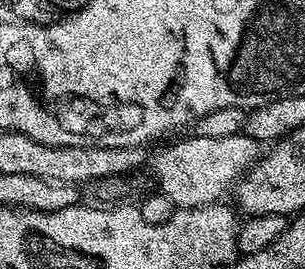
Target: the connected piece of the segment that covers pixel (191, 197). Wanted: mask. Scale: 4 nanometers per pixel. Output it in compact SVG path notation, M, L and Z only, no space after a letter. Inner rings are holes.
M246 133L229 137L201 137L192 134L191 139L179 139L164 151L154 152L149 167L155 170L158 190L176 208L205 207L220 202L229 188L250 168L261 154L259 140Z

